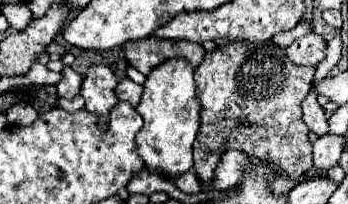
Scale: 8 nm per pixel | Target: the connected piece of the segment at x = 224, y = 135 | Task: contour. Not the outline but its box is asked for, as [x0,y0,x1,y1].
[193,40,315,184]

